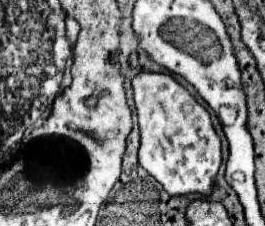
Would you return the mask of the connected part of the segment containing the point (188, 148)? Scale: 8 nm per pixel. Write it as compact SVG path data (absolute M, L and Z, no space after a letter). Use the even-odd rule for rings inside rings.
M140 72L132 80L132 90L140 124L140 166L172 196L192 192L208 196L222 162L220 138L212 126L208 110L164 72Z

